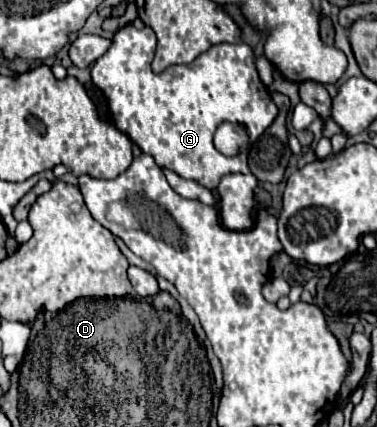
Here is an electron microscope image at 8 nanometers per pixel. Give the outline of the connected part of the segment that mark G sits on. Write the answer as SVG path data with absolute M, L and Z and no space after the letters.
M126 25L114 33L110 49L92 67L92 83L108 99L108 107L116 127L122 133L126 133L130 141L136 143L144 153L152 155L158 167L170 167L180 177L194 179L208 189L216 189L224 175L250 173L246 153L238 153L236 157L226 157L220 151L216 151L212 137L220 123L230 121L244 125L248 137L256 141L278 115L278 109L270 93L266 91L266 85L258 77L254 65L254 51L246 43L234 43L234 45L220 43L212 45L206 53L198 55L190 65L172 65L162 73L154 73L150 69L150 63L153 61L156 46L157 38L150 27L136 29L132 25Z

